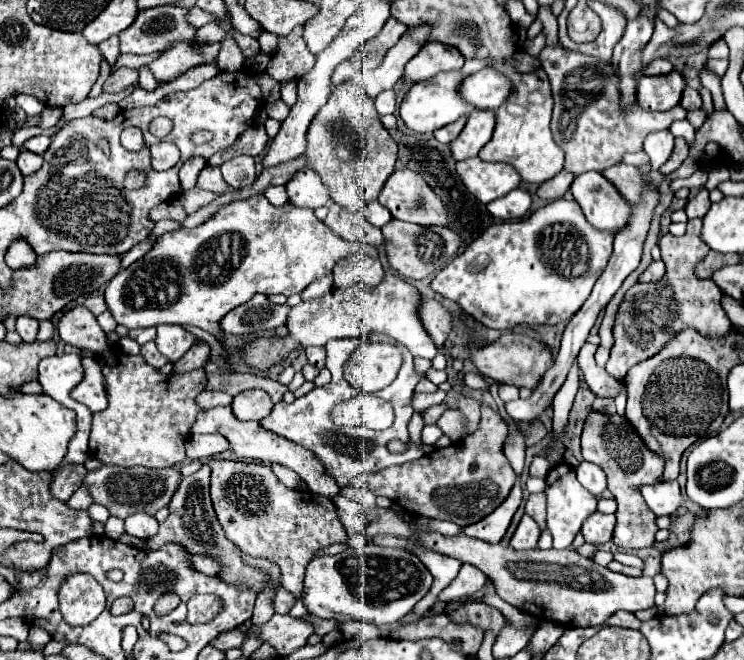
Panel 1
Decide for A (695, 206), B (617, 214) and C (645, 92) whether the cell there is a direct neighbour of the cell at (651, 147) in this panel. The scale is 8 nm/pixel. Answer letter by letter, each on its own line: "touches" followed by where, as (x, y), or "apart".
A: apart
B: apart
C: apart

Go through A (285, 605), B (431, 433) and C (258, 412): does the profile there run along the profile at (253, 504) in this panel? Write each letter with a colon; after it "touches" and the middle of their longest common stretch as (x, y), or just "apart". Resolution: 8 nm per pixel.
A: touches (288, 591)
B: apart
C: apart

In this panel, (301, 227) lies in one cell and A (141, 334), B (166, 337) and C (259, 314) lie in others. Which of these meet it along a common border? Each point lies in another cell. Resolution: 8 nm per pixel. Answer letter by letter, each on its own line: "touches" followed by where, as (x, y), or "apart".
A: touches (142, 327)
B: touches (170, 323)
C: touches (238, 306)

